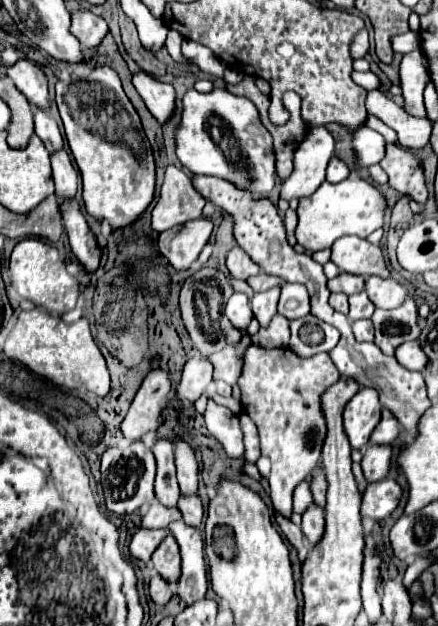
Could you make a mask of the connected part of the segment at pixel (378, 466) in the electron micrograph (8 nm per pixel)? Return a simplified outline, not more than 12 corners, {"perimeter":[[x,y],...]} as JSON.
{"perimeter":[[368,444],[360,462],[366,482],[386,478],[392,448]]}

